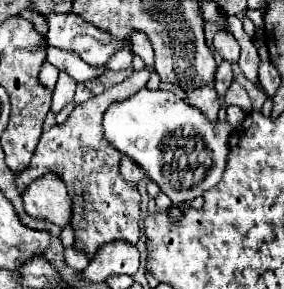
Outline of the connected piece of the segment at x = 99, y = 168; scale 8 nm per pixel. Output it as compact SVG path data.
M143 68L139 72L133 72L127 80L121 84L111 86L103 94L75 106L75 110L69 114L69 118L63 124L55 124L51 130L43 132L35 154L31 158L31 164L25 172L17 176L17 188L23 192L29 182L43 176L45 172L57 172L65 180L71 200L73 200L73 218L71 226L75 230L75 242L79 248L83 248L89 256L97 250L99 244L113 242L113 240L127 240L131 244L139 238L139 192L135 184L125 182L119 176L119 160L121 154L111 148L109 142L103 138L101 128L101 116L107 110L107 106L113 100L123 100L135 94L137 90L145 88L153 68Z

